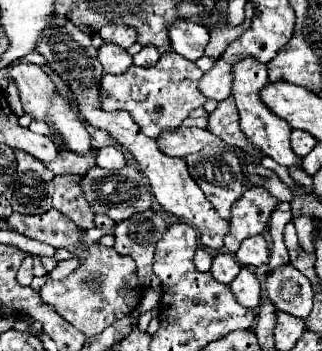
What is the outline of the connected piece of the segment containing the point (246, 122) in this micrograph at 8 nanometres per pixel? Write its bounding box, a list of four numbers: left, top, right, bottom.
[232,59,302,167]

